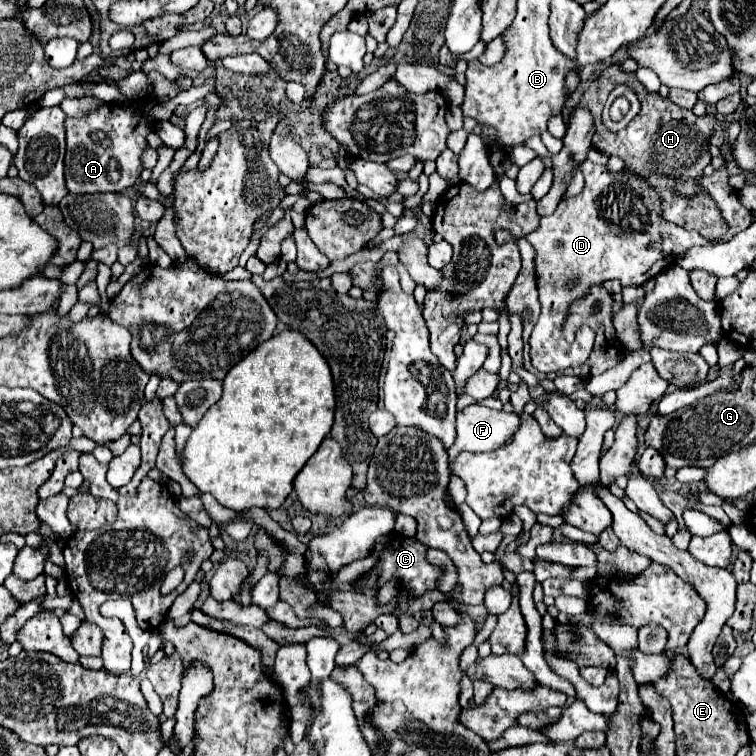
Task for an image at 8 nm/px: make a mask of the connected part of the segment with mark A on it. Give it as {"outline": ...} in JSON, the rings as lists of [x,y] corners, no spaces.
{"outline":[[[126,101],[122,105],[106,103],[84,119],[66,119],[66,187],[72,195],[122,193],[140,179],[144,169],[142,155],[148,149],[146,135],[154,131],[152,125],[156,125],[158,119],[144,101],[138,101],[138,105]]]}

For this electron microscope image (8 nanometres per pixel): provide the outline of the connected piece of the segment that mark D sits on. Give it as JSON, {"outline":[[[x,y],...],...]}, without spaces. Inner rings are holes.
{"outline":[[[584,161],[580,169],[586,179],[584,191],[578,197],[562,199],[556,211],[548,217],[542,217],[540,227],[534,233],[526,235],[526,239],[536,251],[536,277],[538,277],[538,291],[542,303],[540,319],[530,335],[530,357],[532,357],[532,365],[542,373],[578,367],[588,359],[590,351],[594,349],[594,331],[590,327],[578,329],[576,339],[572,343],[568,343],[560,333],[562,317],[566,317],[566,305],[570,305],[574,297],[582,297],[582,293],[586,293],[586,289],[594,285],[594,281],[604,283],[608,279],[620,279],[624,287],[644,285],[644,281],[656,277],[662,267],[672,265],[690,247],[708,245],[708,241],[698,231],[686,231],[680,225],[666,223],[660,217],[662,211],[660,211],[658,195],[654,193],[654,189],[646,185],[646,181],[642,181],[634,173],[630,171],[612,173],[604,165],[594,165],[590,161]],[[650,243],[654,243],[656,249],[646,249]]]}

